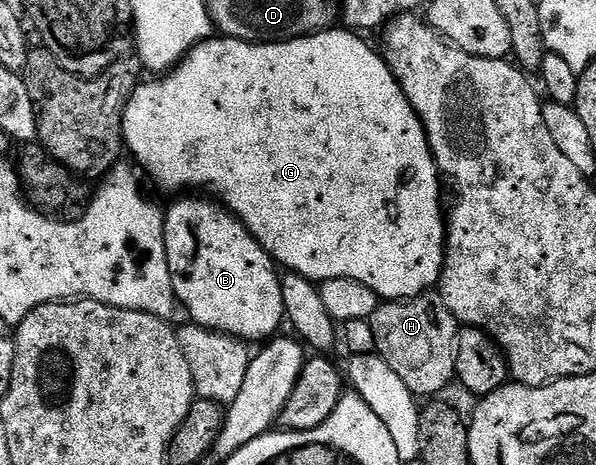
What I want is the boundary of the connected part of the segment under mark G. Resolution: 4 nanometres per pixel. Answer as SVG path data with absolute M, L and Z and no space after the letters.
M332 26L311 36L298 36L295 40L283 42L231 38L203 40L201 44L195 44L163 78L152 78L148 88L146 84L132 91L131 101L124 108L124 142L127 151L132 151L131 159L141 169L148 168L149 178L158 187L176 192L172 194L183 193L180 192L183 188L192 188L188 190L199 190L223 204L233 216L240 219L250 235L271 254L281 269L297 272L313 282L350 278L370 286L376 297L384 302L409 300L435 289L440 283L440 271L444 269L446 212L440 209L442 177L428 145L428 135L414 106L410 106L383 55L377 49L375 52L360 36L363 35Z

